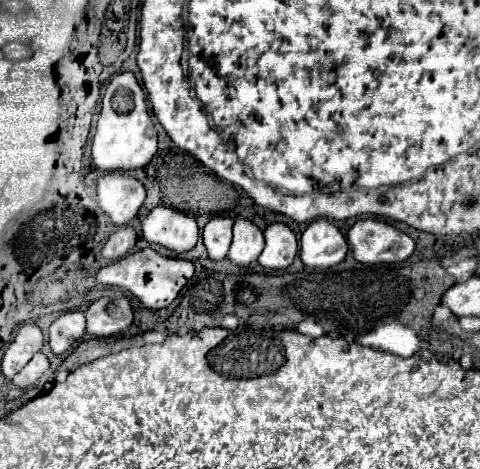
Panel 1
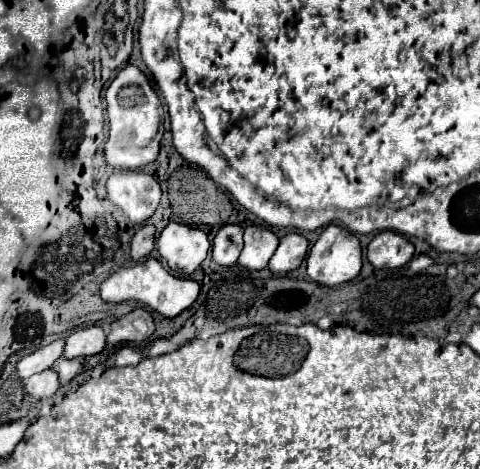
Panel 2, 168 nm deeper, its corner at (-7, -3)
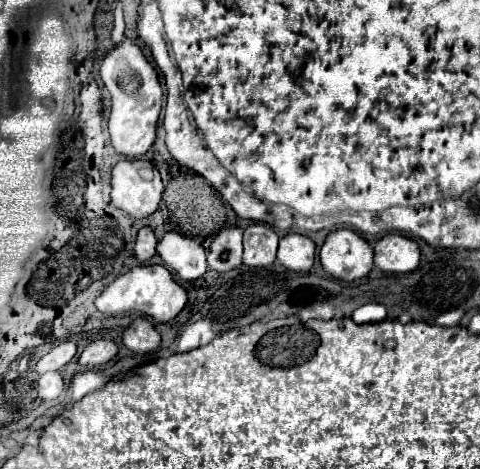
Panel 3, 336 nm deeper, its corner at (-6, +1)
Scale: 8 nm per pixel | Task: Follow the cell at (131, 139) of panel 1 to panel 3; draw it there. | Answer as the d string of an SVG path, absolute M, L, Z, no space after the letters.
M125 38L103 58L101 80L109 90L113 102L109 116L113 148L123 158L139 158L147 154L147 150L155 142L157 120L161 114L164 96L155 68L145 60L141 50L129 38Z

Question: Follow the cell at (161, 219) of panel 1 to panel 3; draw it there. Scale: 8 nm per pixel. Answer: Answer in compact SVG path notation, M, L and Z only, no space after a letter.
M167 230L157 244L157 254L181 278L195 280L207 272L207 254L197 238Z

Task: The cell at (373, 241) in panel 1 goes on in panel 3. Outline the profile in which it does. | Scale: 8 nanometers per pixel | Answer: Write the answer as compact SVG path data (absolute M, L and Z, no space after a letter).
M385 234L375 244L375 266L383 272L411 272L419 264L419 248L415 240L403 234Z

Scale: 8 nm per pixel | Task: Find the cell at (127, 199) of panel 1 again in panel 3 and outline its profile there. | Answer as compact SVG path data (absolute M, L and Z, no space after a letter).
M143 158L121 160L113 168L111 198L117 208L133 218L151 216L163 194L163 182L153 162Z

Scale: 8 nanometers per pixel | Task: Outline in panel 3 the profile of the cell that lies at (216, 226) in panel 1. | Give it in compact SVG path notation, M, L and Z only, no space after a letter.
M229 226L217 232L209 248L209 268L217 272L227 272L241 266L241 252L243 252L243 228Z

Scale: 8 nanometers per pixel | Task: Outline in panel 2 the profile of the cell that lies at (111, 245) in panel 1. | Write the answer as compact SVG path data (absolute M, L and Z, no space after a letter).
M146 224L144 228L140 228L132 240L132 260L144 260L152 254L154 250L154 232L156 228L152 224Z

